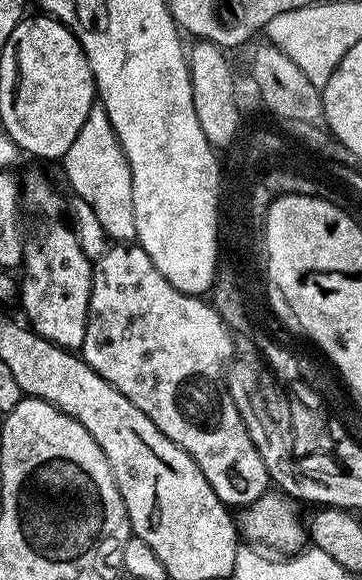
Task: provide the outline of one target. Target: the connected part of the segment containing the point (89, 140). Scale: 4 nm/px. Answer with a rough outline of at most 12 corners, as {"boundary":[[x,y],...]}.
{"boundary":[[93,109],[63,159],[114,243],[137,237],[127,156]]}

